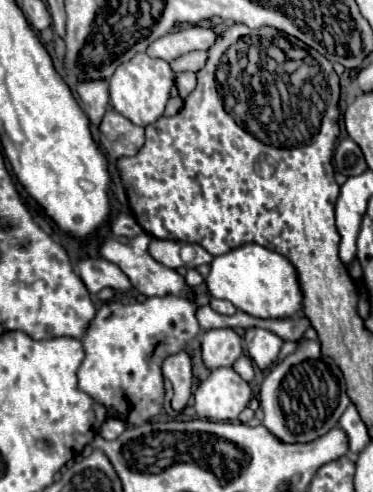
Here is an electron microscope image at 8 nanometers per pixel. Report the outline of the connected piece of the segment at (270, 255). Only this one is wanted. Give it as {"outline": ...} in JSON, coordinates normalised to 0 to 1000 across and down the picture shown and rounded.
{"outline":[[[651,496],[609,516],[576,520],[550,577],[571,606],[614,610],[630,618],[630,626],[689,646],[769,646],[807,630],[812,598],[791,545],[764,520],[694,496]]]}

